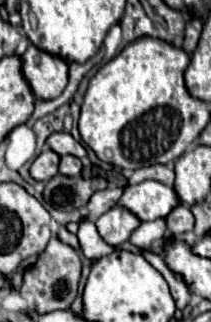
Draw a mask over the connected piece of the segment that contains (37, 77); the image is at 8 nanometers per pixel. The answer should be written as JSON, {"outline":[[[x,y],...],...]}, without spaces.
{"outline":[[[29,44],[23,52],[23,74],[37,98],[57,98],[69,82],[69,64]]]}

